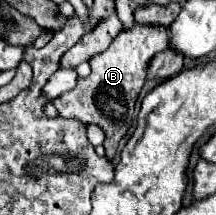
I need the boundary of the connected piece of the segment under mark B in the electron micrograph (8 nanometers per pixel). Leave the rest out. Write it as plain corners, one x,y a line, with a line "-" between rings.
135,24
131,30
119,32
119,36
115,36
115,40
105,52
89,60
91,74
87,78
79,78
73,90
53,100
55,108
59,110
59,116
75,118
81,120
83,124
97,124
99,128
103,128
105,132
103,146
107,160
115,158
119,140
127,136
133,124
133,108
145,84
145,72
151,58
163,52
167,46
169,46
169,32
165,28

